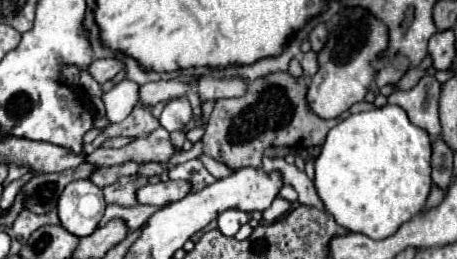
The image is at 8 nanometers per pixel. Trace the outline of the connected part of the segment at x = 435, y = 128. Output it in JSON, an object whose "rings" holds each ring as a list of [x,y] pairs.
{"rings":[[[425,74],[411,90],[395,90],[387,102],[401,106],[415,126],[427,130],[431,136],[439,136],[439,90],[441,84],[437,78]]]}

